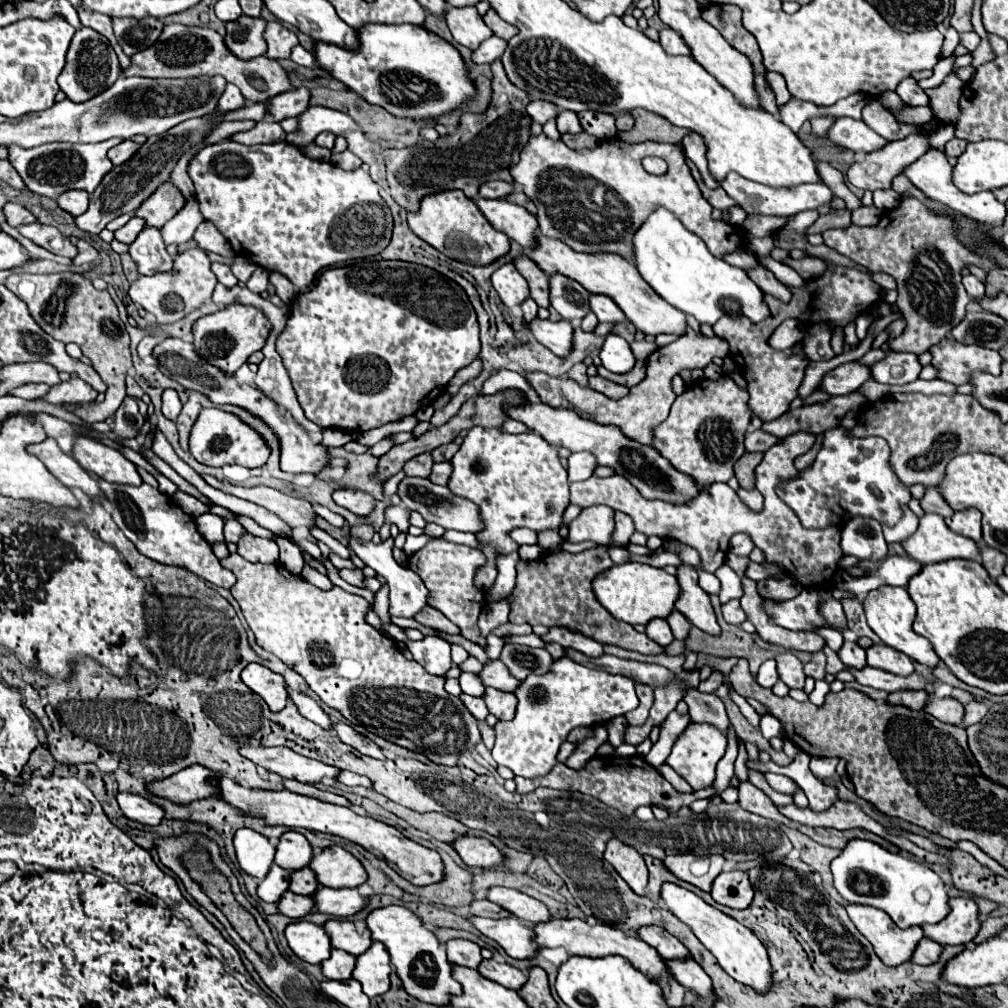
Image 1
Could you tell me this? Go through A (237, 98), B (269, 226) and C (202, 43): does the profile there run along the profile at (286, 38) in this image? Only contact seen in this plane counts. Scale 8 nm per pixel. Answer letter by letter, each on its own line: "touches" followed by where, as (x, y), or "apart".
A: apart
B: apart
C: touches (272, 58)

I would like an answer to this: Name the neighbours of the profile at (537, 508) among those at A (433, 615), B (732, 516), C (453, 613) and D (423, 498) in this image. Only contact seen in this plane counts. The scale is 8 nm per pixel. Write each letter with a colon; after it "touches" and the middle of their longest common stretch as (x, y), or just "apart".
A: apart
B: touches (569, 493)
C: touches (475, 572)
D: touches (471, 502)

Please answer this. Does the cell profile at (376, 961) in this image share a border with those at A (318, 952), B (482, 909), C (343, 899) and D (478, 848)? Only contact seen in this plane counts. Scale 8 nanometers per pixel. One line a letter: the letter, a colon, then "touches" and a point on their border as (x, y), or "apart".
A: apart
B: apart
C: apart
D: apart

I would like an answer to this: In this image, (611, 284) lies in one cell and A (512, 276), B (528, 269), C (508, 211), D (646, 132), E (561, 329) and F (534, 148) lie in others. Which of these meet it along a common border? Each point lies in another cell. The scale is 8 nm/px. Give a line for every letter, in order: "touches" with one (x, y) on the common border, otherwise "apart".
A: apart
B: touches (537, 264)
C: touches (536, 243)
D: apart
E: apart
F: touches (584, 251)

